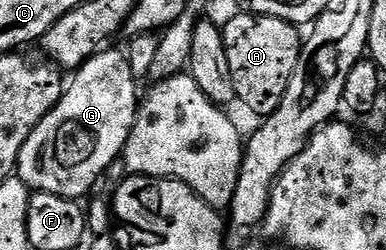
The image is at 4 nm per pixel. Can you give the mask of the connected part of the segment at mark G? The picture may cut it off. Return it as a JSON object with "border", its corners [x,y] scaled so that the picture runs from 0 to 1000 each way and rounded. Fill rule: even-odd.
{"border":[[[267,192],[231,228],[210,276],[189,296],[192,328],[168,344],[158,396],[145,428],[88,512],[83,540],[62,572],[47,624],[41,704],[67,736],[80,764],[132,772],[174,788],[179,804],[202,804],[212,788],[231,792],[244,736],[262,708],[277,704],[285,656],[308,640],[319,596],[332,572],[332,540],[347,504],[363,416],[358,372],[360,312],[342,300],[337,232],[306,196]]]}

